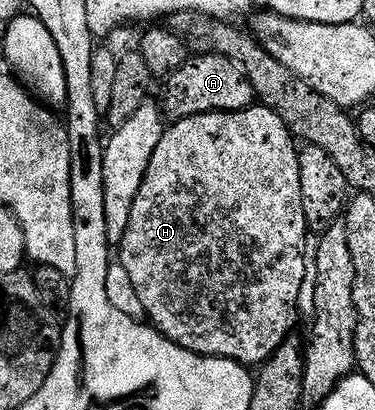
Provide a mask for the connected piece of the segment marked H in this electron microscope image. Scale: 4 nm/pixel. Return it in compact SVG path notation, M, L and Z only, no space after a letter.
M251 106L242 112L205 112L199 116L189 116L173 121L163 131L160 146L156 146L156 154L152 154L152 162L148 162L144 182L140 182L136 202L132 202L132 214L128 214L128 230L124 230L120 245L120 263L132 277L132 286L136 286L136 295L140 297L140 303L146 311L145 319L184 350L198 356L234 360L243 366L261 366L291 335L294 315L300 309L302 288L308 282L308 229L304 218L304 202L300 198L299 149L294 148L294 144L296 145L295 137L290 135L288 126L284 126L282 119L272 110L261 106Z

